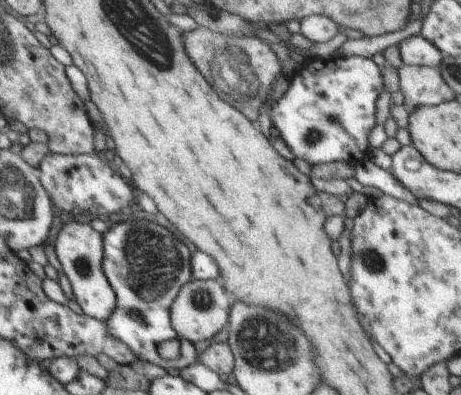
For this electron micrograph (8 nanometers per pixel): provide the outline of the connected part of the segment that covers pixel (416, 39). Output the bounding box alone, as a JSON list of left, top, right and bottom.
[399,35,444,67]

